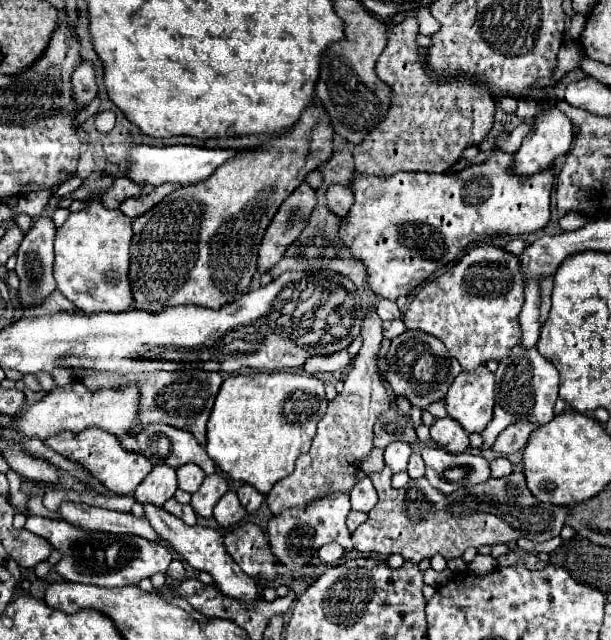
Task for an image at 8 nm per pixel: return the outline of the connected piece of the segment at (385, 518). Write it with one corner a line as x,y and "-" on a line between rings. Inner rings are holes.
387,465
381,471
369,473
369,477
377,489
379,501
373,508
373,513
369,515
369,519
359,525
351,534
355,549
361,552
379,553
379,555
399,553
399,555
403,555
405,561
411,561
411,563
421,563
423,559
429,559
437,553
441,553
445,559
461,557
467,547
509,543
509,541
517,541
519,537
527,537
531,541
547,541
561,533
563,511
567,511
565,507
561,509
551,503
535,501
535,497
531,497
529,489
525,485
525,477
521,471
513,471
507,477
489,479
485,483
479,483
473,487
473,491
467,487
459,487
451,495
445,495
445,493
437,491
435,487
431,487
431,483
425,477
411,479
405,487
393,489
389,483
389,467

